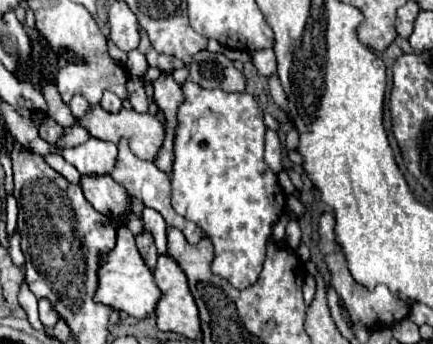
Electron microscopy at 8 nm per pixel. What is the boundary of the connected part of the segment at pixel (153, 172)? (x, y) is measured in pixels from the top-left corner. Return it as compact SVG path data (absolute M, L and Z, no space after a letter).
M122 139L122 141L118 143L118 159L116 159L116 165L114 165L114 169L112 169L112 177L114 177L114 181L118 181L118 183L128 191L130 197L142 199L146 207L156 209L156 211L164 217L166 225L180 229L180 231L186 235L186 239L190 241L190 245L196 245L196 243L202 239L202 229L200 229L196 223L184 219L182 215L178 215L178 213L174 211L172 203L170 203L170 191L172 191L172 189L170 189L170 177L168 177L164 171L160 171L154 163L148 163L148 161L142 161L142 159L138 159L138 157L134 157L134 153L130 151L126 139Z

